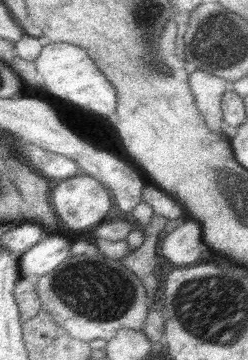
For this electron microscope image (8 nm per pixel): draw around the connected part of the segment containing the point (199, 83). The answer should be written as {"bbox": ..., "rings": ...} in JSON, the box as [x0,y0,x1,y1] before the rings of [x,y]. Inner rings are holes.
{"bbox":[188,69,230,133],"rings":[[[196,69],[188,75],[188,83],[190,83],[190,91],[194,95],[196,107],[202,113],[206,125],[210,127],[210,131],[220,133],[220,125],[224,121],[222,97],[230,89],[230,83],[214,77],[208,71],[200,71],[200,69]]]}

